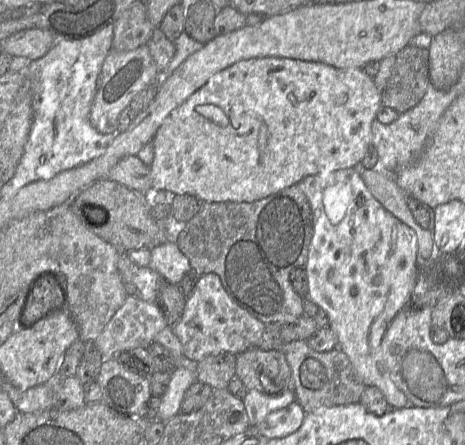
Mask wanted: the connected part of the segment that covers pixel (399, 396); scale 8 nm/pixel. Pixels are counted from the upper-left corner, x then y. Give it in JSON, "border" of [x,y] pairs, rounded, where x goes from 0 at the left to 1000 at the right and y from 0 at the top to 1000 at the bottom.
{"border":[[[774,375],[667,393],[641,411],[673,481],[673,530],[656,598],[662,672],[690,690],[708,712],[708,733],[768,845],[789,870],[819,876],[841,919],[880,912],[873,888],[841,854],[819,791],[824,755],[849,715],[871,692],[899,638],[895,627],[899,537],[892,519],[837,479],[813,454],[774,396]]]}

